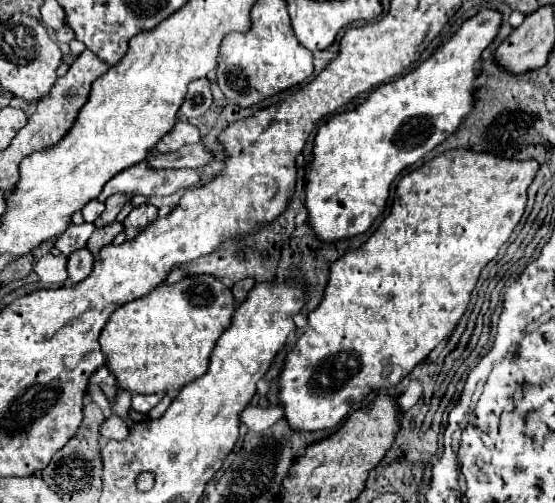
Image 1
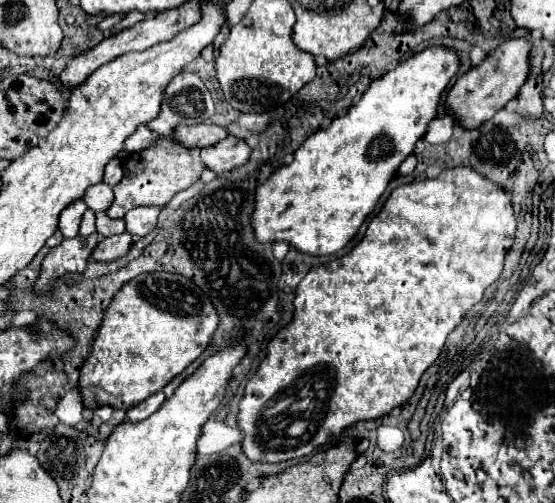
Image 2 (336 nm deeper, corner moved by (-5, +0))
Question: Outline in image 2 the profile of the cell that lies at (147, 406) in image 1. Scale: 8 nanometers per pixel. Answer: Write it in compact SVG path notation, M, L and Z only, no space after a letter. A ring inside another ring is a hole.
M158 391L158 393L154 393L154 395L150 395L148 399L144 399L142 403L138 403L138 405L134 405L134 407L130 407L128 411L126 411L126 419L128 421L142 421L142 419L146 419L146 417L150 417L160 405L162 405L162 401L164 401L166 397L164 397L164 393L162 391Z

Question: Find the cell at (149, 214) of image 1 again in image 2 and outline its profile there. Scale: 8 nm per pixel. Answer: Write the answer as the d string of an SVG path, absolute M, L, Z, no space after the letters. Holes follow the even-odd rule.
M136 207L126 213L126 231L134 235L134 239L140 239L154 231L156 219L160 209L158 207Z

